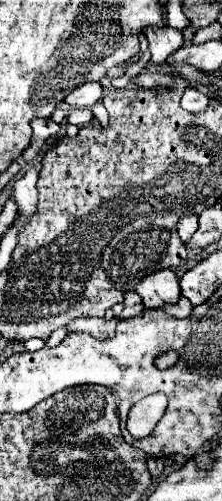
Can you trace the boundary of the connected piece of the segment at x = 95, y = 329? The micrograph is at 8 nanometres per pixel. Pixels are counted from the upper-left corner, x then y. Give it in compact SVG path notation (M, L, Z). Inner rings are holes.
M87 317L78 318L71 321L66 330L70 333L88 333L96 339L108 340L114 337L116 333L116 325L118 325L118 317L106 319L106 317Z

